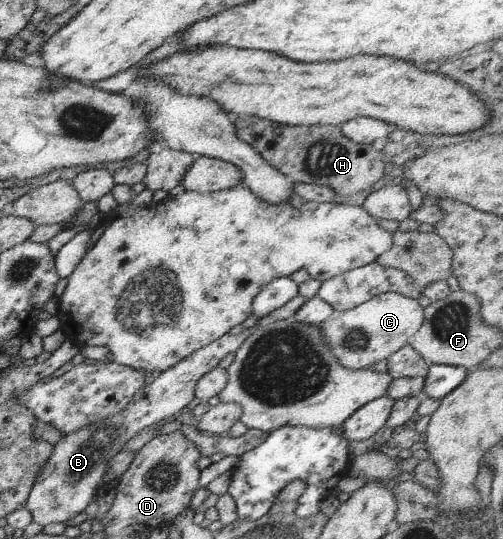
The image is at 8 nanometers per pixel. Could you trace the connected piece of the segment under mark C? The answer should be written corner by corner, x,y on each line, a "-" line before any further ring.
385,293
372,297
358,307
343,311
339,317
318,324
320,335
326,345
338,357
340,365
352,371
370,369
376,362
388,359
389,355
400,351
408,345
413,335
424,323
424,307
417,299
400,295
400,293

